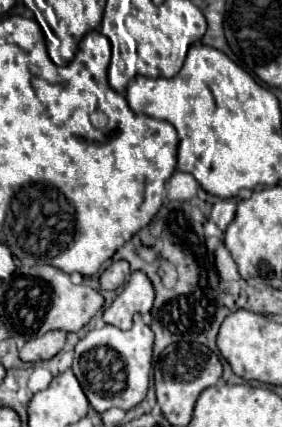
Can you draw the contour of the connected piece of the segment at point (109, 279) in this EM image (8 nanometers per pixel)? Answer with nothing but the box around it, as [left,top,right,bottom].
[100,261,130,289]

